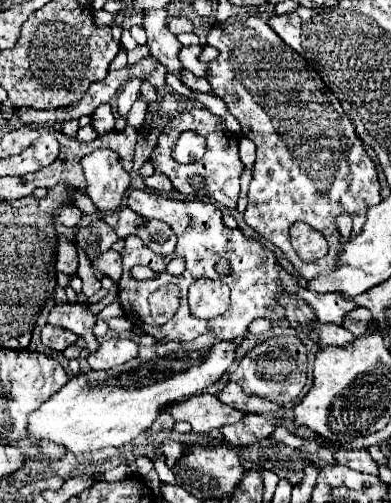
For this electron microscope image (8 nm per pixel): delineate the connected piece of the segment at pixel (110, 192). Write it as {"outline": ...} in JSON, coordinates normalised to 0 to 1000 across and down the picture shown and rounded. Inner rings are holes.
{"outline":[[[248,296],[212,320],[212,344],[223,356],[223,392],[248,408],[253,419],[294,419],[330,372],[330,348],[299,324],[299,304],[279,296]]]}

